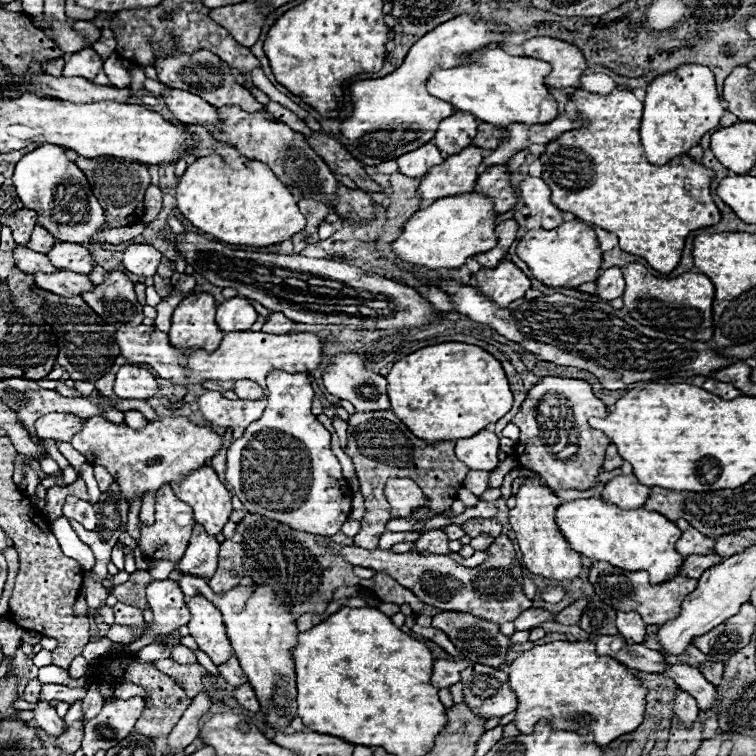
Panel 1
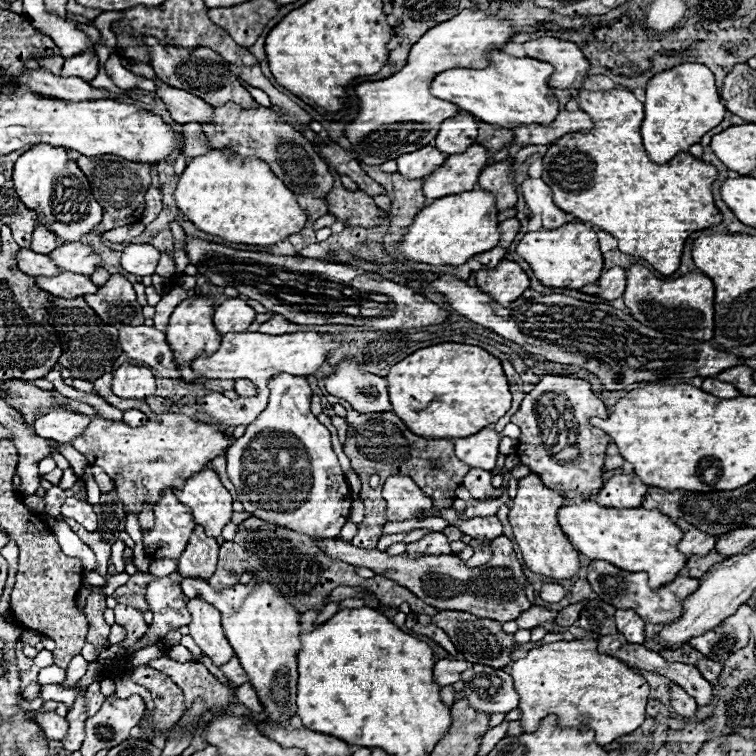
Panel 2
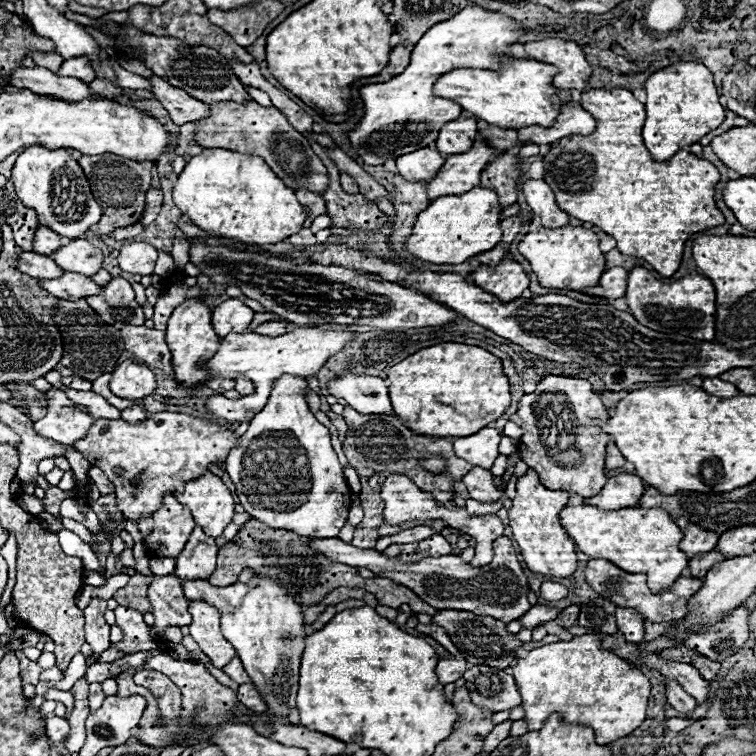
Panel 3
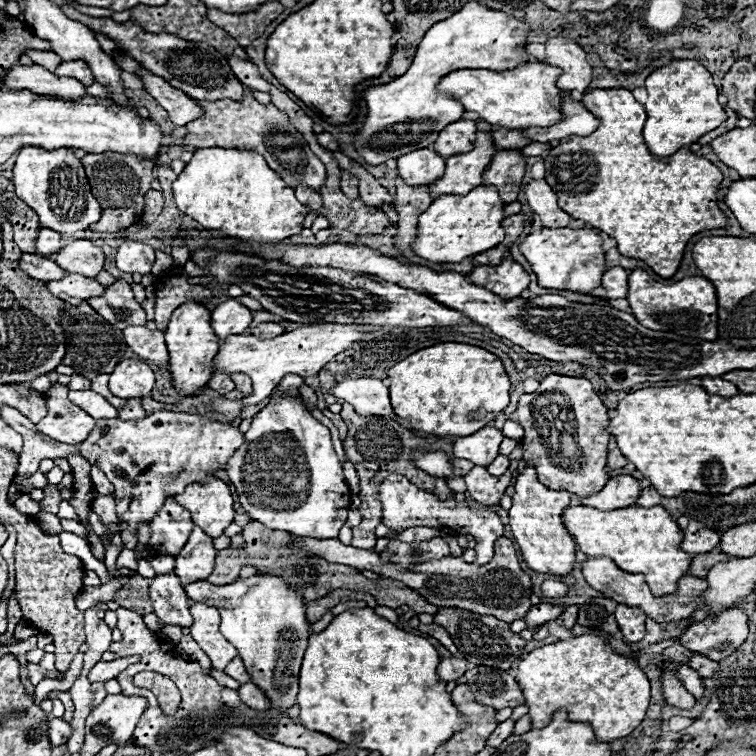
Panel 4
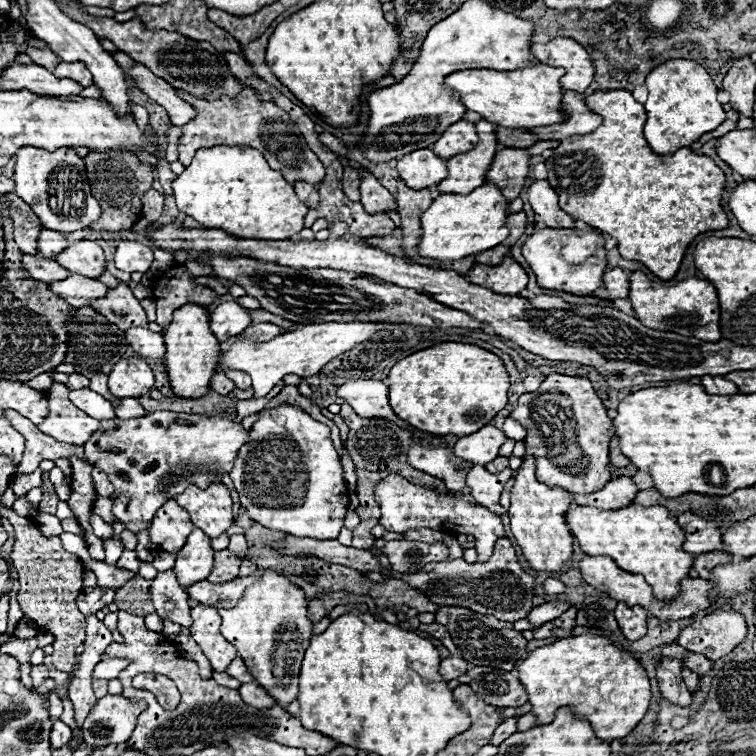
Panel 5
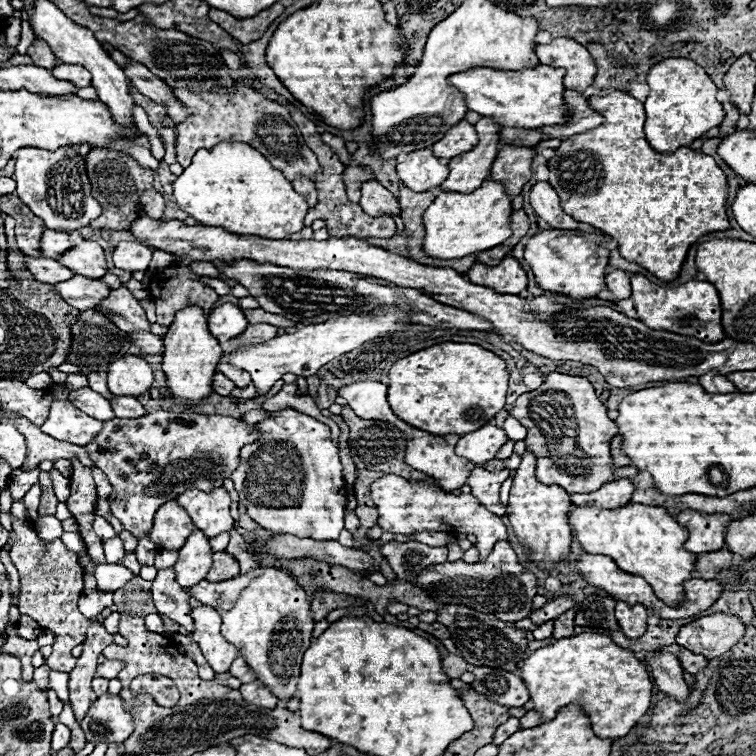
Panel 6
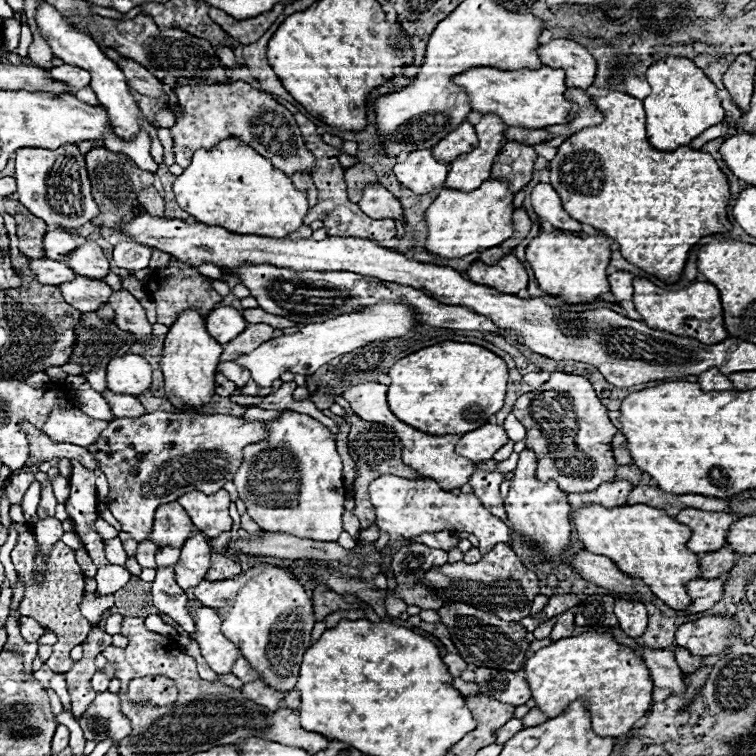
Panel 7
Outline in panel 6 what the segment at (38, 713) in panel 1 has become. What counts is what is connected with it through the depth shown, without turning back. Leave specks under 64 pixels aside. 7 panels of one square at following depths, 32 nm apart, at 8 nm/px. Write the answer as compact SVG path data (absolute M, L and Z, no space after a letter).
M56 722L54 732L52 732L52 752L66 748L68 742L70 742L70 728L64 726L62 722Z

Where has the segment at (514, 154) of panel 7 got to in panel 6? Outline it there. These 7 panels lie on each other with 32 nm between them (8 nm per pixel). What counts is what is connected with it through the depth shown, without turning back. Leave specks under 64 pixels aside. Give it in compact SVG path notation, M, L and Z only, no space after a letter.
M506 144L496 156L496 160L492 164L492 170L488 174L488 180L500 182L510 198L518 196L522 192L524 184L532 176L530 164L532 164L534 156L536 154L532 152L532 148Z

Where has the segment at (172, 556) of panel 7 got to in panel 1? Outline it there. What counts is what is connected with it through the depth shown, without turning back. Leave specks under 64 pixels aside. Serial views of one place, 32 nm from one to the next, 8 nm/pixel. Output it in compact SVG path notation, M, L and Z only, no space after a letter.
M160 560L160 562L156 562L156 564L150 568L150 574L152 574L154 578L168 578L172 570L174 570L174 564L172 564L172 562Z

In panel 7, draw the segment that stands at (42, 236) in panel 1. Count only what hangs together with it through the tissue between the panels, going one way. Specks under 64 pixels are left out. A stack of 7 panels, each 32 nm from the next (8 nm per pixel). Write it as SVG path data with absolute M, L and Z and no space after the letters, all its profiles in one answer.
M50 230L44 234L44 256L46 258L54 258L54 260L62 260L66 254L70 254L70 250L74 250L78 246L78 242L72 238L70 232L64 230Z

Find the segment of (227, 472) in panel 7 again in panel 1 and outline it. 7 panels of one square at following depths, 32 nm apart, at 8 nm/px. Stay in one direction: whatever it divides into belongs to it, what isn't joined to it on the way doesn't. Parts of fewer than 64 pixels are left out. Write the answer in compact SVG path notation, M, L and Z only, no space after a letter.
M102 416L88 418L82 430L74 434L70 444L86 456L90 464L106 466L106 470L118 478L122 496L130 502L134 496L144 492L156 492L158 486L180 480L184 474L198 470L212 458L220 446L222 438L206 426L196 426L184 416L160 416L158 422L148 422L142 430L132 430L128 426L112 424Z

